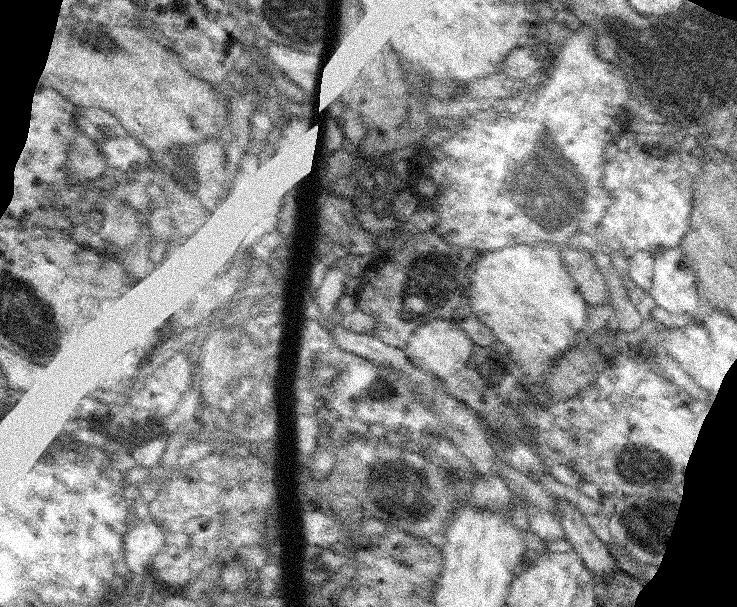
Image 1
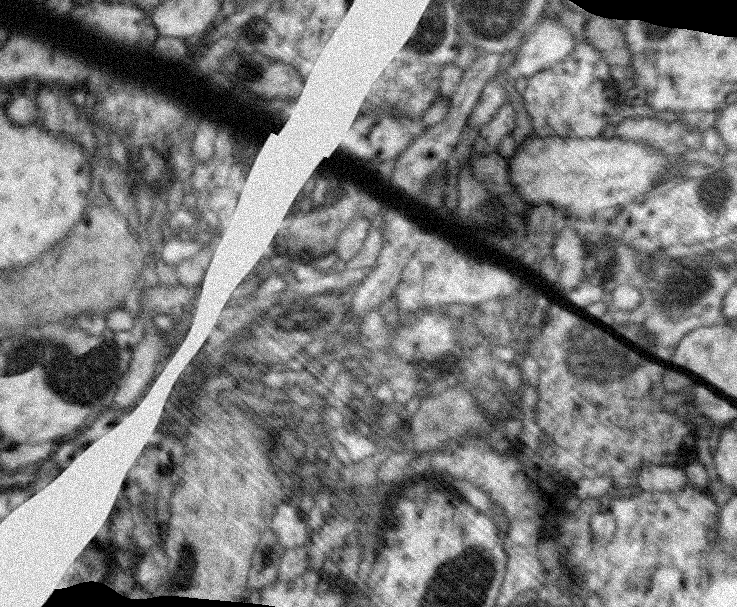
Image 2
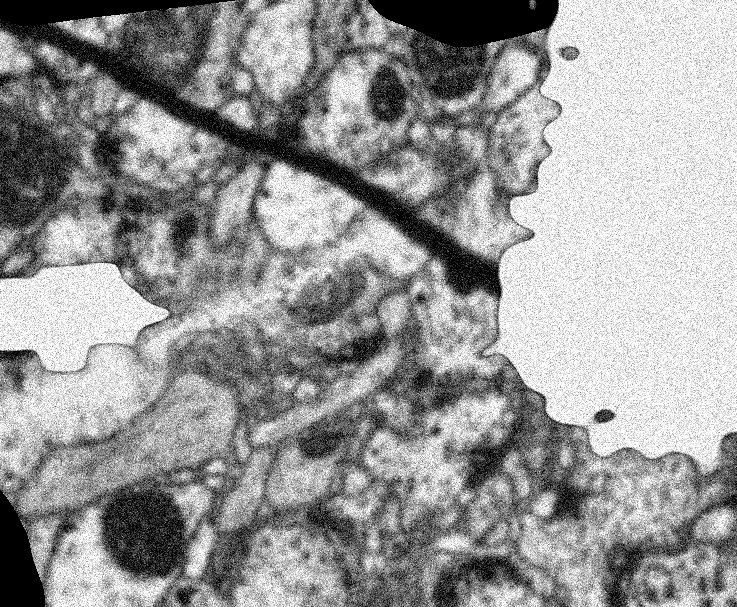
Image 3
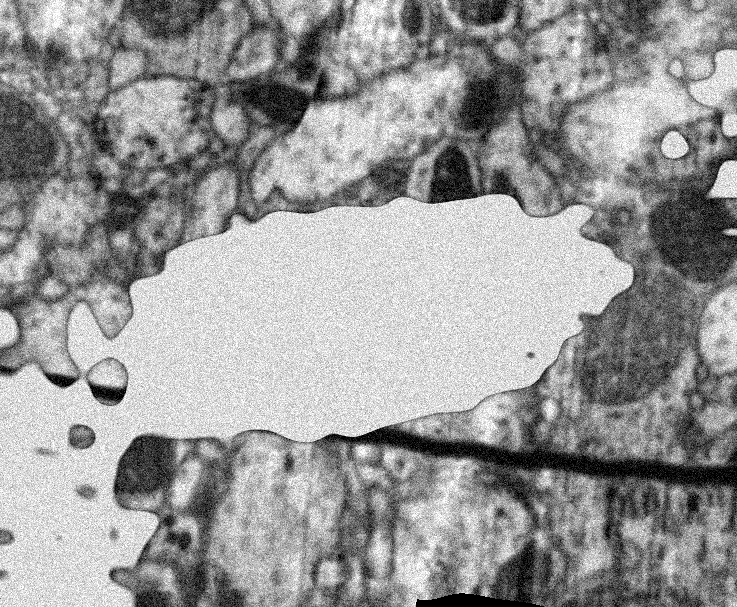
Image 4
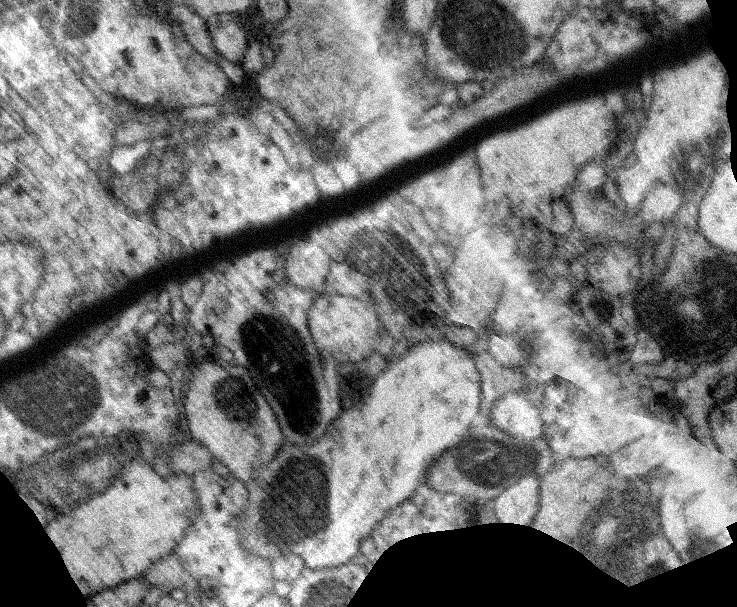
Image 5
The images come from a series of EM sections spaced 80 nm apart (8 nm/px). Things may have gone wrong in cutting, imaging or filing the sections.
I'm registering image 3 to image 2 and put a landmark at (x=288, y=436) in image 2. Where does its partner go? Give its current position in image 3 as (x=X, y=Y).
(x=344, y=560)

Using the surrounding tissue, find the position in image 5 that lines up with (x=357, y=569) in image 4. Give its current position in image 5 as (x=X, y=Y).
(x=244, y=18)

